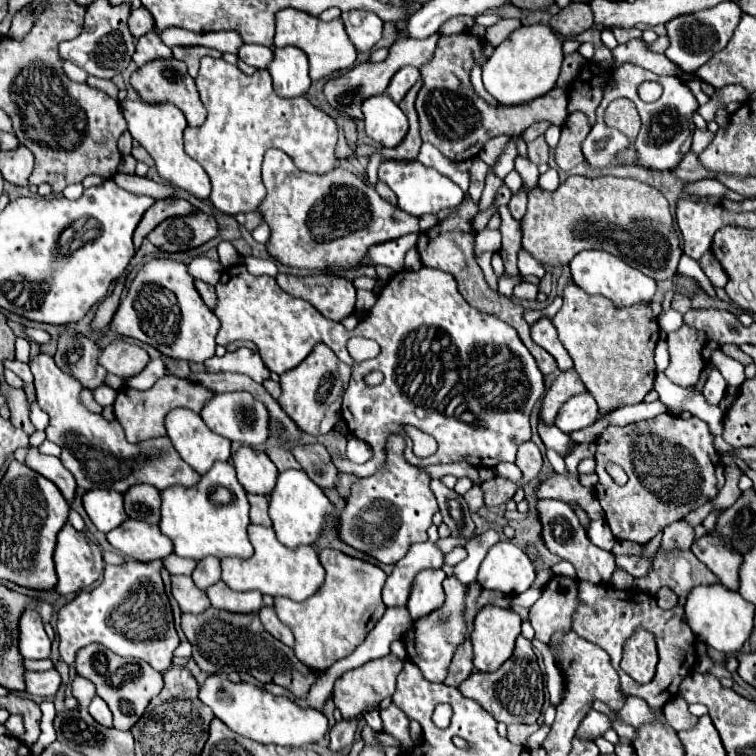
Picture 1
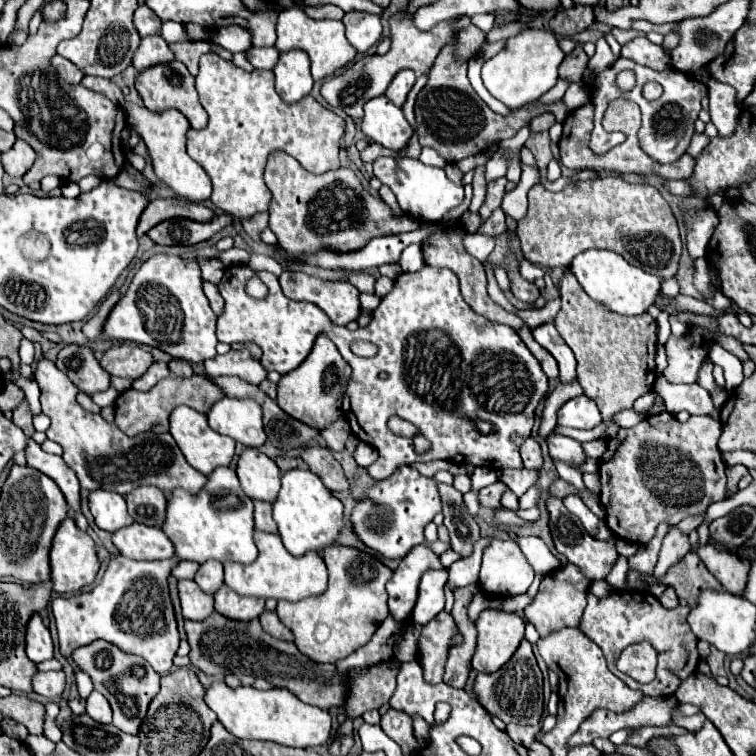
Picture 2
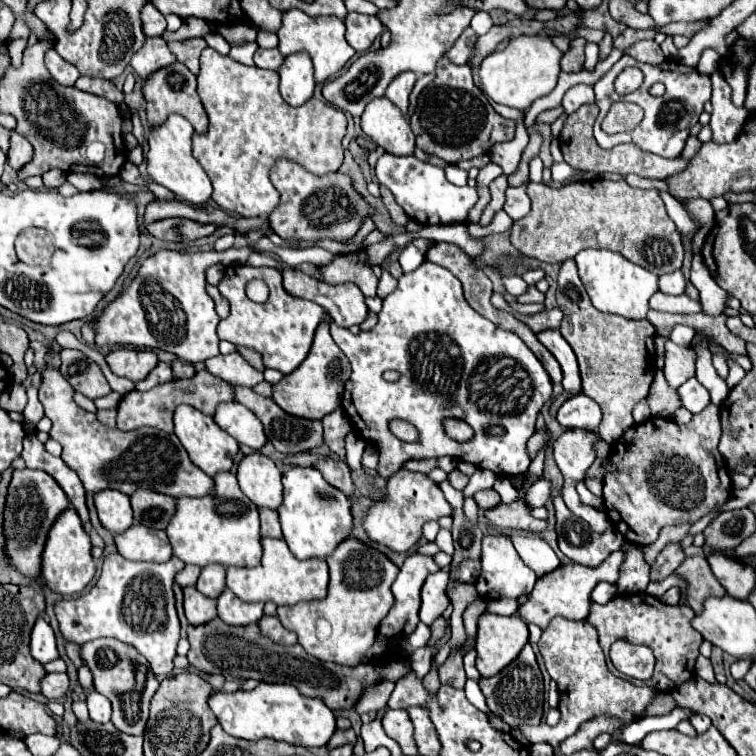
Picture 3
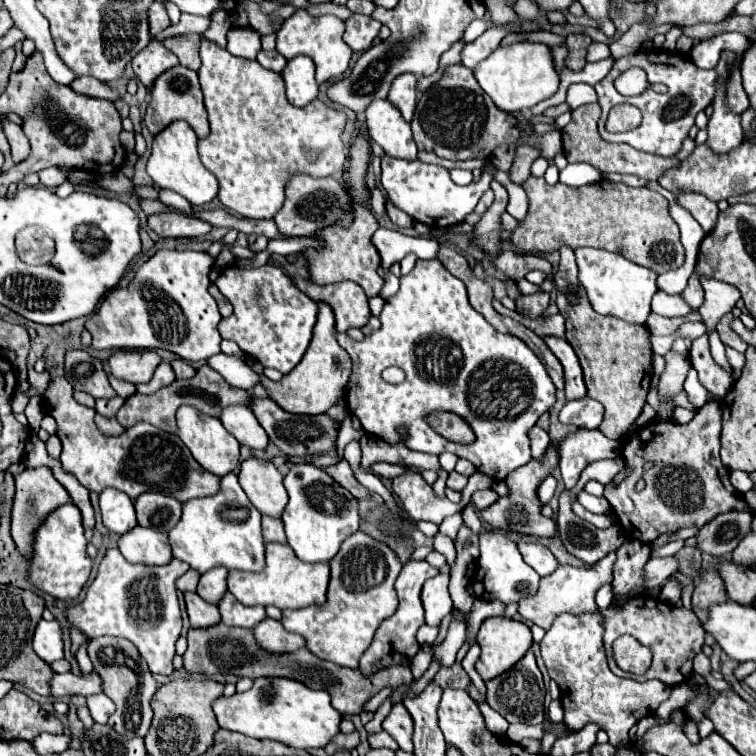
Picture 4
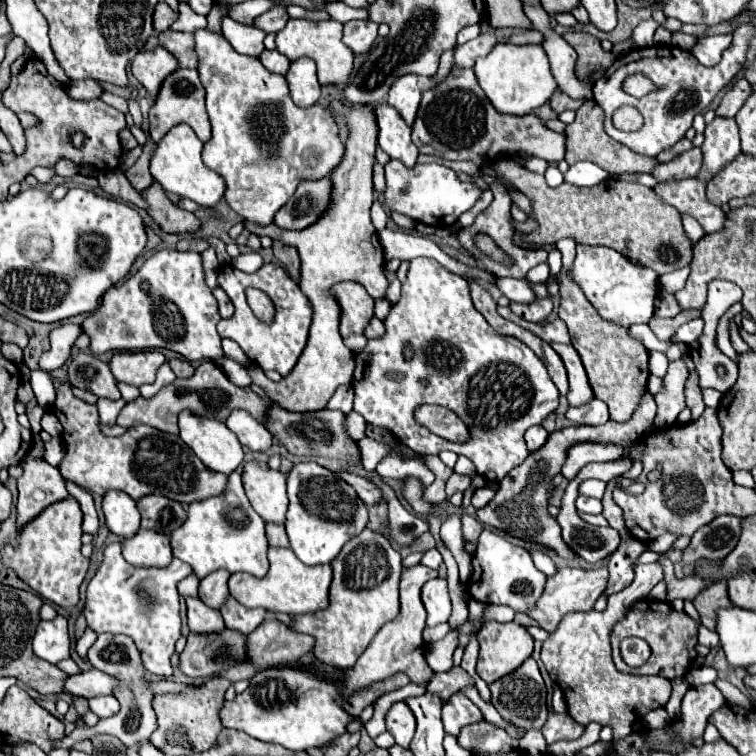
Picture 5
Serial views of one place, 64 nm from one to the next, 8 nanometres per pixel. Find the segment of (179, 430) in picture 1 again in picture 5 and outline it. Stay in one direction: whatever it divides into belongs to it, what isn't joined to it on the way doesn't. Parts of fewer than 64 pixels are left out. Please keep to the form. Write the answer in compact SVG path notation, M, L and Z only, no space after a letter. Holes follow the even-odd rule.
M184 410L180 414L178 426L180 438L210 470L232 474L242 464L242 444L226 424L214 422L210 418L198 418Z

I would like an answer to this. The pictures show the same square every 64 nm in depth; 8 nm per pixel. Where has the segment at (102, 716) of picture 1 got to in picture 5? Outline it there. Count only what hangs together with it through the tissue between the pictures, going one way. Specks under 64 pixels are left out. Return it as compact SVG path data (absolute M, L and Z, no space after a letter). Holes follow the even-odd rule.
M96 696L96 698L90 698L88 702L90 702L90 710L100 718L112 716L120 710L120 704L114 696Z

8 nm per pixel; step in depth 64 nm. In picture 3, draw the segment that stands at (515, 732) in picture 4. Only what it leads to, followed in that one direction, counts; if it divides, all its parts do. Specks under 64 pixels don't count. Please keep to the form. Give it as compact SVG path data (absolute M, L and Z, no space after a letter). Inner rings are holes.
M554 618L550 626L544 630L538 642L540 654L546 662L548 674L556 680L560 692L560 722L558 726L538 724L538 726L516 726L516 732L522 734L528 742L548 742L554 748L568 736L572 736L584 722L596 716L612 716L622 722L620 728L612 732L612 742L620 742L622 728L632 724L634 720L644 716L644 710L654 702L660 690L652 686L634 686L628 680L622 680L610 674L604 652L598 642L598 632L588 620L568 620L568 618Z

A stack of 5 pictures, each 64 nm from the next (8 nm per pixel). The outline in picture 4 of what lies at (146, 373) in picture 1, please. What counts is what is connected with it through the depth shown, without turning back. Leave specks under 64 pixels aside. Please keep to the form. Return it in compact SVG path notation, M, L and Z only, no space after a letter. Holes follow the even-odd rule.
M160 362L160 366L156 368L156 374L152 376L152 380L146 382L146 384L138 384L136 390L138 390L140 394L154 394L156 390L160 390L160 388L166 386L166 384L172 384L174 380L176 380L176 378L174 378L174 372L172 372L170 362Z

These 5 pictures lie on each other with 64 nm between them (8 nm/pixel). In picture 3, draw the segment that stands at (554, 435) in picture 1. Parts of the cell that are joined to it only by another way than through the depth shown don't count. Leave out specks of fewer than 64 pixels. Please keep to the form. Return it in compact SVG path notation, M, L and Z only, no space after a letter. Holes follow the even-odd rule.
M564 432L564 434L554 442L554 448L552 448L554 460L556 460L556 464L558 464L558 468L560 468L562 476L564 476L562 498L564 498L564 502L566 502L566 506L568 506L576 516L580 516L582 520L586 520L596 532L608 530L608 528L612 526L612 522L610 522L608 516L604 516L602 512L598 512L598 510L594 510L594 508L590 508L590 506L584 506L584 504L580 502L578 492L576 492L576 484L578 484L580 480L584 480L584 472L586 472L586 470L590 468L590 464L596 460L596 446L598 446L600 440L602 440L602 438L600 438L596 432Z

